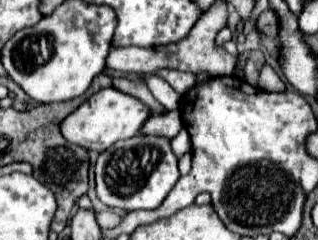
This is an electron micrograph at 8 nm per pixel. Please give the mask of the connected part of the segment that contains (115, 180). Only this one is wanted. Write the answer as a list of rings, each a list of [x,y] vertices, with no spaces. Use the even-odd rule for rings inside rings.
[[[134,136],[120,140],[98,156],[96,162],[96,194],[110,206],[120,210],[154,210],[178,182],[178,160],[172,154],[170,140],[160,136]]]

